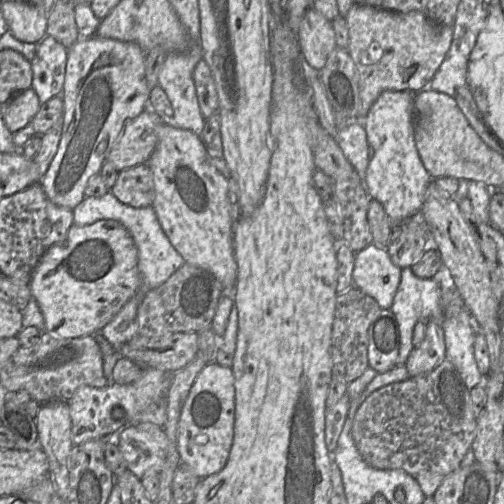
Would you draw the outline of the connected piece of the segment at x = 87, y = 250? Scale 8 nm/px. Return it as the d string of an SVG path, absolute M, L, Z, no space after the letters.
M99 220L90 225L73 225L66 238L50 247L36 266L29 283L45 320L45 332L55 339L94 336L112 321L136 294L141 281L137 246L129 231L118 221Z

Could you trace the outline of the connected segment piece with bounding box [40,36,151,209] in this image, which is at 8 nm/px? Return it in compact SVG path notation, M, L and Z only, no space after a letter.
M97 36L88 38L79 37L79 40L68 50L65 81L63 91L60 95L64 103L61 139L59 142L57 153L54 156L51 164L49 165L47 172L44 174L40 181L40 185L42 186L46 196L54 204L61 207L74 209L83 201L83 199L85 198L84 191L89 179L94 175L99 174L103 164L107 160L108 154L121 137L121 134L126 124L136 118L140 113L142 113L146 108L149 107L149 95L151 89L149 89L148 87L145 76L145 57L146 52L137 43L124 42L110 38L101 38Z

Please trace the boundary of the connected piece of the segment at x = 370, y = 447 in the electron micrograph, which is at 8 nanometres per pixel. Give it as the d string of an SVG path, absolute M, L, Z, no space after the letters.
M445 359L433 370L401 382L391 383L371 393L358 408L352 425L352 437L363 460L375 469L402 469L419 483L426 497L433 496L443 480L460 468L460 462L472 448L477 428L470 390L456 367Z

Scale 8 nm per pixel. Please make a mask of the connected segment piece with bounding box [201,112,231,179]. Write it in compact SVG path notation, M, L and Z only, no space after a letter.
M217 112L208 119L205 119L201 139L207 151L210 163L227 179L230 179L231 172L224 158L223 142L221 136L221 116Z

